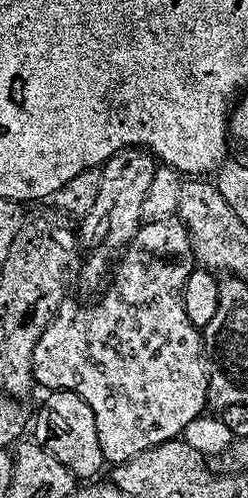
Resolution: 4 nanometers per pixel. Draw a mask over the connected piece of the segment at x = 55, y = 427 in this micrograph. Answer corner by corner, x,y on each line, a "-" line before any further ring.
51,390
45,396
47,398
43,400
38,415
35,418
33,415
32,418
33,441
52,452
52,456
56,456
56,460
60,460
64,468
74,473
75,479
93,479
97,475
94,473
104,466
104,459
100,452
100,440
92,408
72,390

